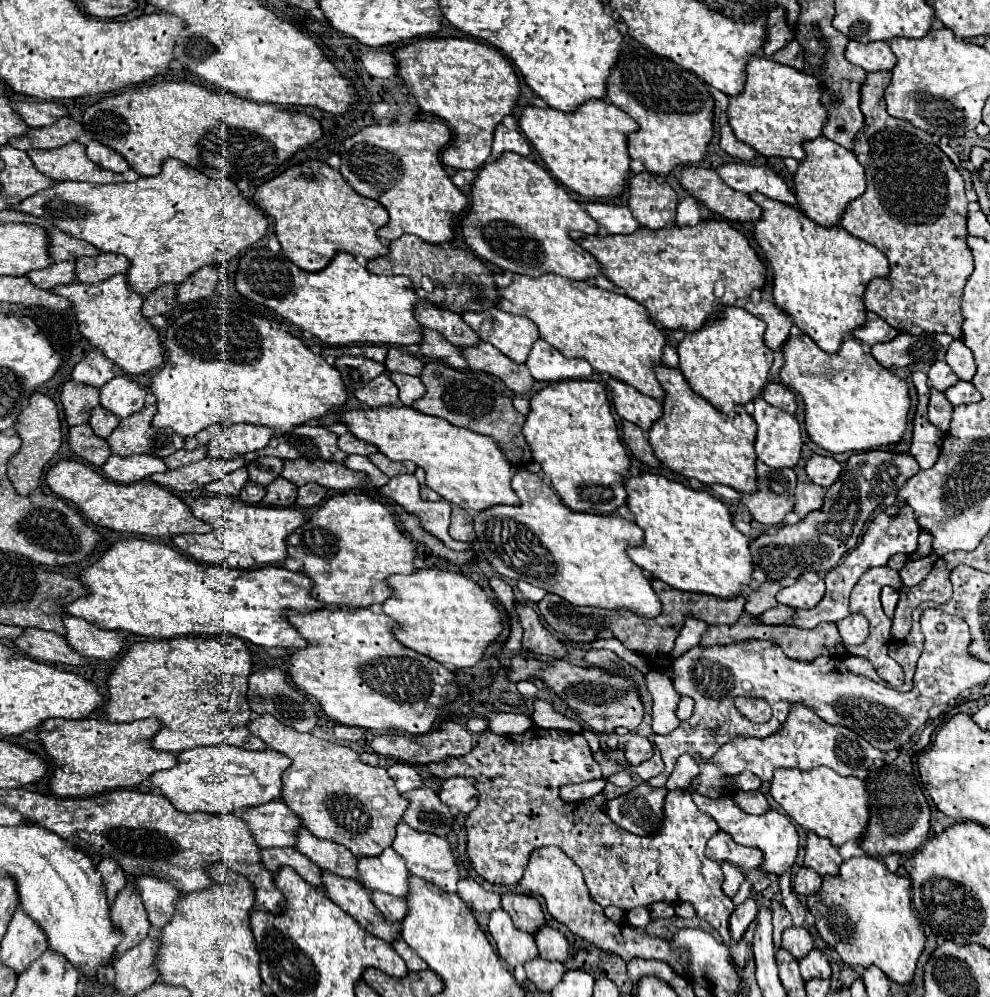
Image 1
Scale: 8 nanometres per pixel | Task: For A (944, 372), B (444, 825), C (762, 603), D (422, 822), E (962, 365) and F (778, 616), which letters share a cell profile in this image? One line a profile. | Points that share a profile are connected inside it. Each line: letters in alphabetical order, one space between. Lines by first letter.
A
B D
C
E
F

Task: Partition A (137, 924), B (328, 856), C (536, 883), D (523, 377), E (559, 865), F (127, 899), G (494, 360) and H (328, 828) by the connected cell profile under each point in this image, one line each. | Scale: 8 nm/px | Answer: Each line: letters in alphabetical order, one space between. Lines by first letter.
A F
B
C E
D G
H

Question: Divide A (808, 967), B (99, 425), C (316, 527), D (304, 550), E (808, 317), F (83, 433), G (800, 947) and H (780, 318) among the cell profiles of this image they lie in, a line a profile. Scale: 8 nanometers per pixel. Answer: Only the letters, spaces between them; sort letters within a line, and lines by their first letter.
A
B
C D
E
F
G
H

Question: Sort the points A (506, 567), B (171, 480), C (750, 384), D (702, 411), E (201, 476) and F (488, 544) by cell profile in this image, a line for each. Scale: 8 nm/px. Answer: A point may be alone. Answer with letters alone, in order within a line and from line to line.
A F
B E
C
D

